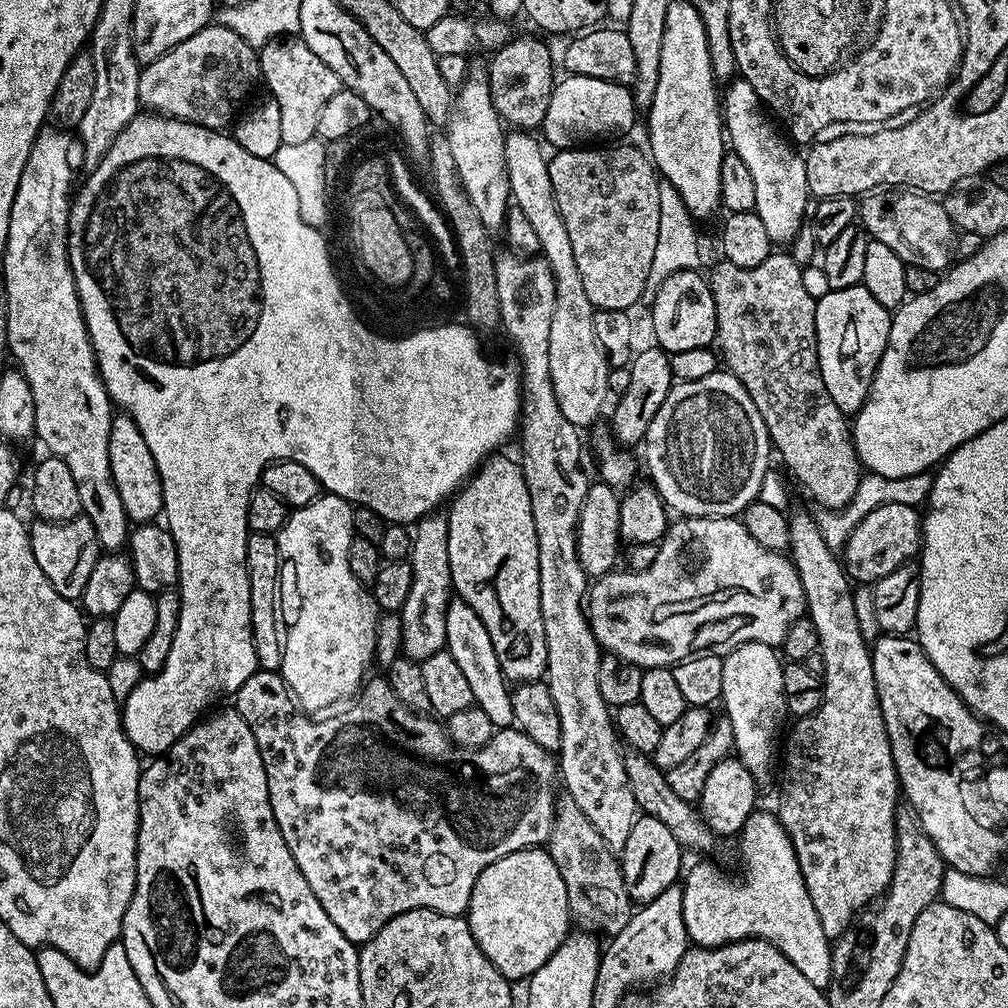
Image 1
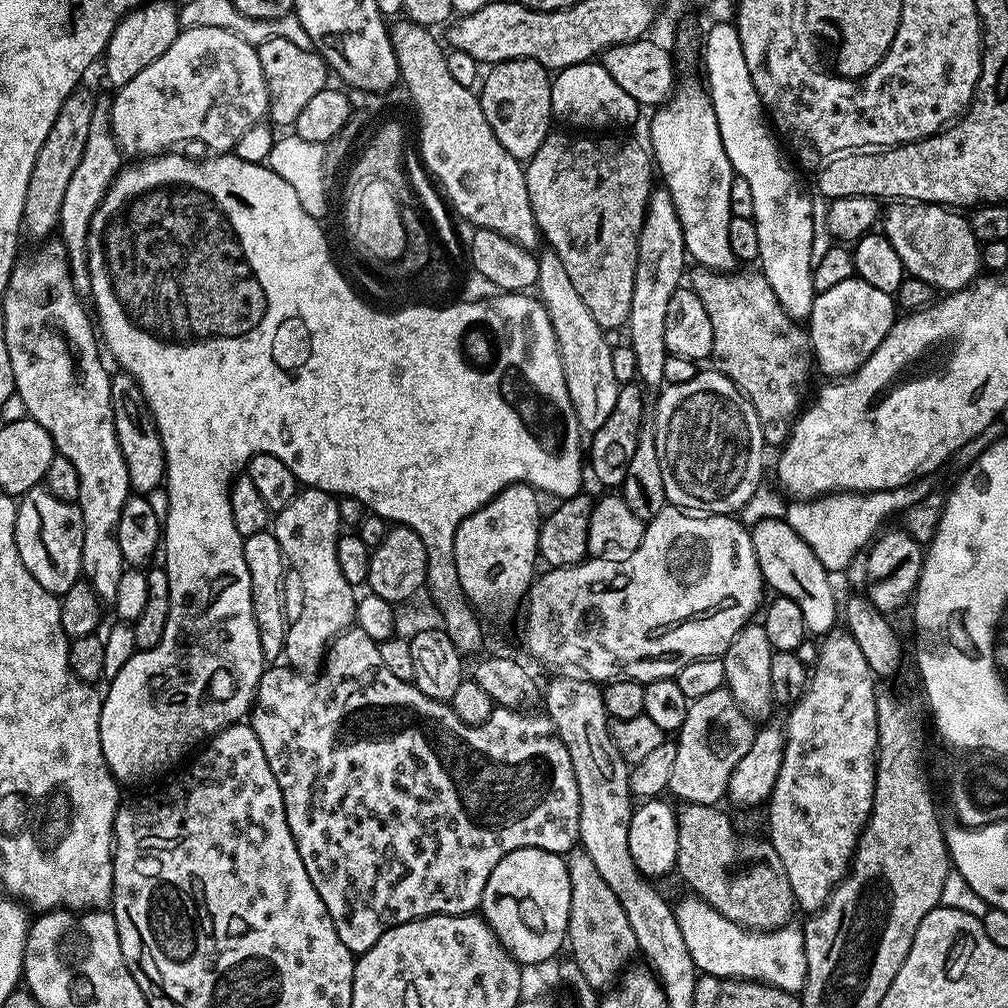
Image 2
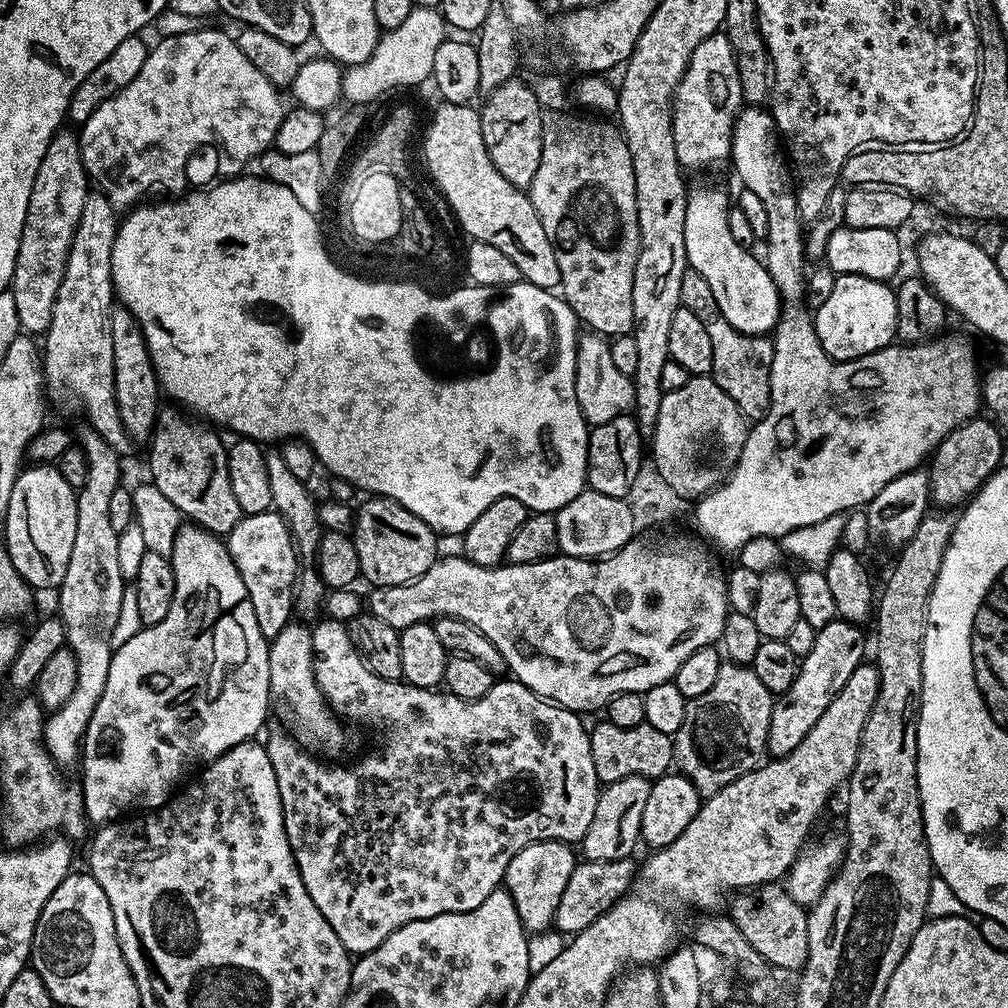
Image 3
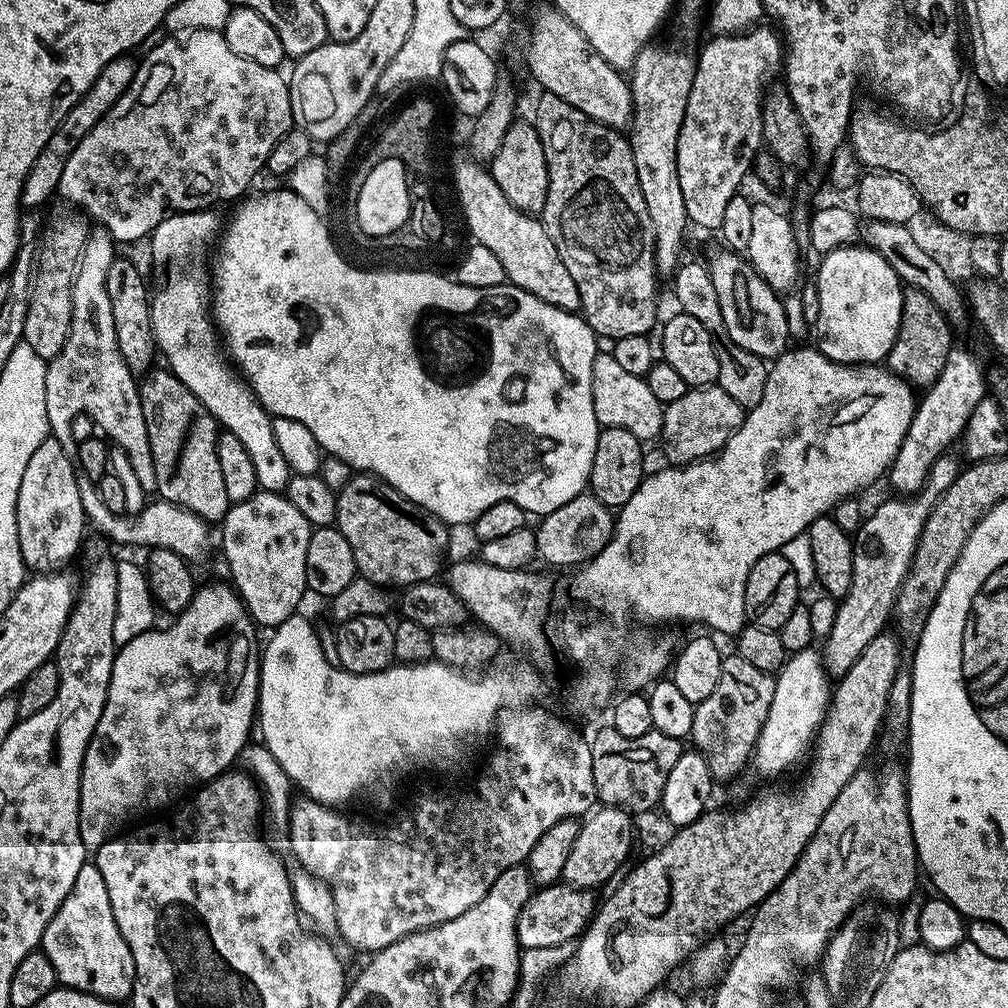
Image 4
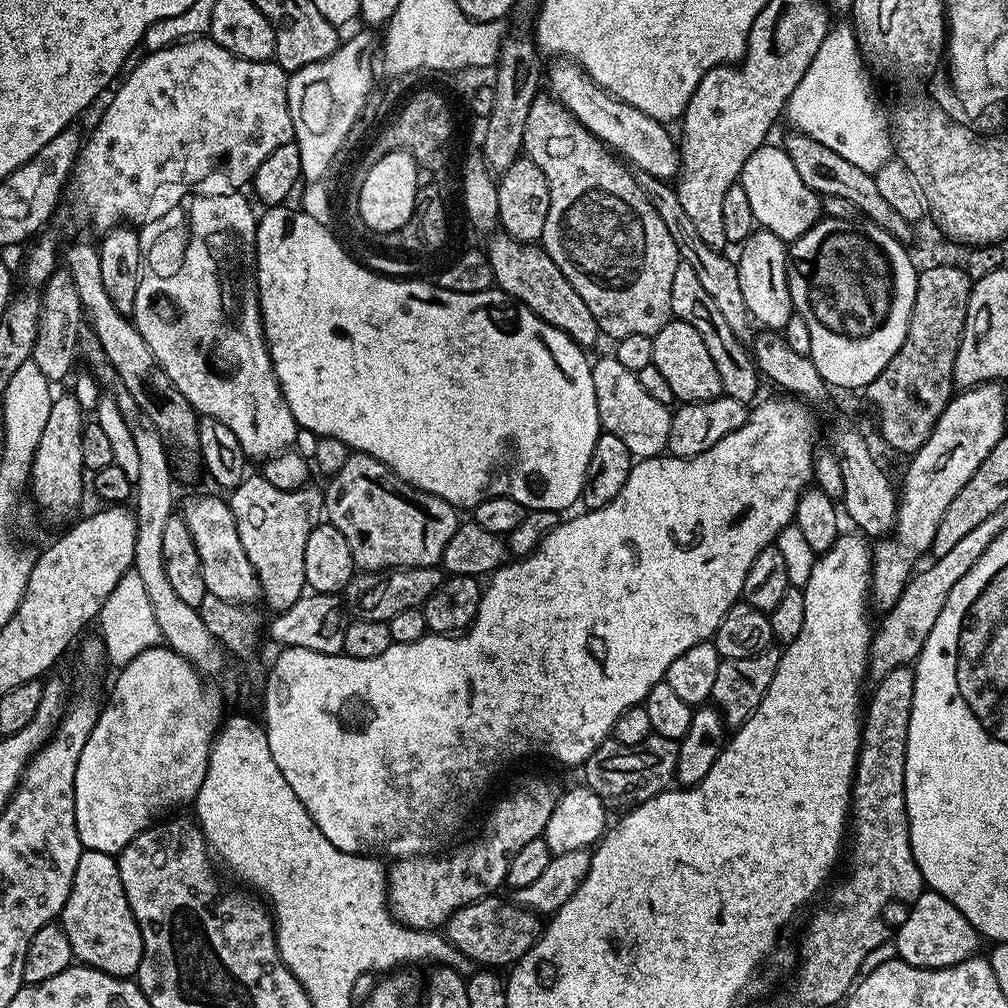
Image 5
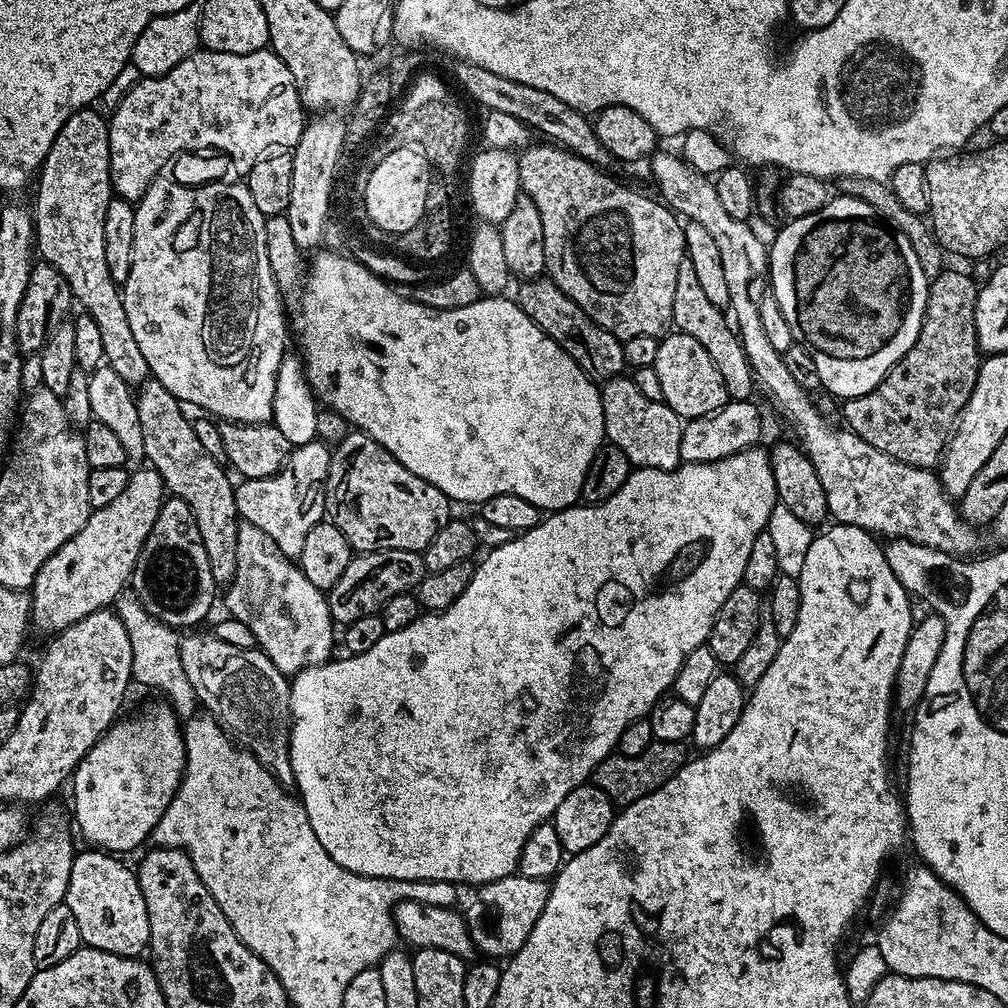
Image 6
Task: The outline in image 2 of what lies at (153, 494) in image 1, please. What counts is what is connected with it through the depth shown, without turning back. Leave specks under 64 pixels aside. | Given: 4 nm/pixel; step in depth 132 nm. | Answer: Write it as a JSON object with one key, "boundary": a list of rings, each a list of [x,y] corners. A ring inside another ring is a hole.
{"boundary":[[[117,371],[110,382],[110,402],[114,414],[114,434],[118,438],[118,446],[122,450],[122,458],[126,462],[128,487],[136,494],[152,494],[156,487],[166,480],[164,467],[164,451],[162,438],[158,434],[158,426],[144,400],[138,382],[129,372]]]}

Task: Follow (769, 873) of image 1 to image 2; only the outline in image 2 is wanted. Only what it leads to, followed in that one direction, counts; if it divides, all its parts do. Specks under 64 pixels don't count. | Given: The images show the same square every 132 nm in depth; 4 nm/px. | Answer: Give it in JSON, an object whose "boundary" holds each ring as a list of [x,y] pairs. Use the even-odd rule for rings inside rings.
{"boundary":[[[695,894],[674,908],[678,927],[686,941],[686,950],[694,958],[697,973],[727,980],[756,980],[793,994],[803,993],[806,982],[806,946],[799,927],[785,926],[772,932],[756,932],[730,922]]]}

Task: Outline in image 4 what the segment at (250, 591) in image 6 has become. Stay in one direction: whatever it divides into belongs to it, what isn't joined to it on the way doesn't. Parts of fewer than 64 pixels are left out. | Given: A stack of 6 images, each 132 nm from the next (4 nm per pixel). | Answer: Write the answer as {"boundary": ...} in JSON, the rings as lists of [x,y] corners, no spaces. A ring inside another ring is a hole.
{"boundary":[[[80,465],[75,468],[75,481],[82,499],[82,508],[87,523],[99,535],[113,545],[146,546],[145,548],[159,547],[173,549],[175,553],[189,562],[203,556],[210,540],[209,523],[192,511],[172,504],[168,500],[154,500],[147,503],[143,511],[126,515],[107,509],[106,502],[102,501],[97,483],[90,479],[89,474],[82,470]]]}

